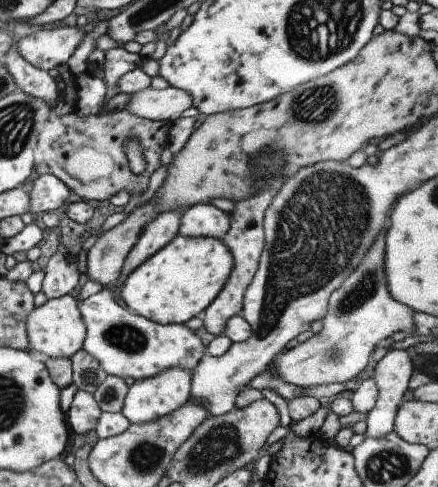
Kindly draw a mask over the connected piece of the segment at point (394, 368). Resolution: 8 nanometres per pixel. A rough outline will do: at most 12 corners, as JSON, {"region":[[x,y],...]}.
{"region":[[387,349],[372,380],[378,396],[367,412],[366,438],[393,431],[414,369],[409,349]]}

